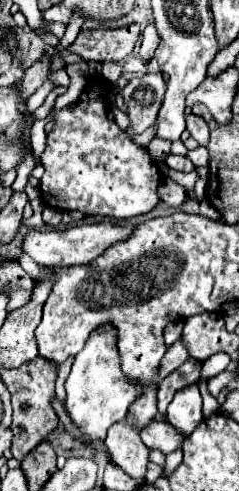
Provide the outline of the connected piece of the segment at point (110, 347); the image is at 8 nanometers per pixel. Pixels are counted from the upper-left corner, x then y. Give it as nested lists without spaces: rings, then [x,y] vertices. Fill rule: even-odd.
[[[109,324],[93,330],[85,342],[85,348],[75,356],[71,374],[65,382],[65,394],[65,412],[81,430],[83,442],[103,442],[107,430],[115,422],[127,418],[129,406],[135,402],[135,386],[131,386],[131,378],[123,373],[117,348],[117,332]]]

